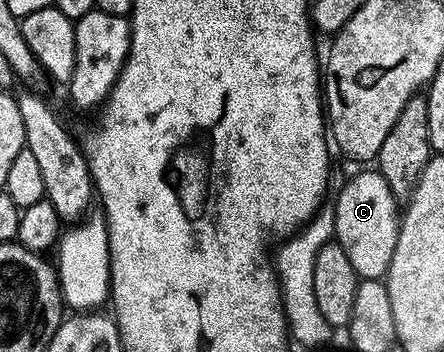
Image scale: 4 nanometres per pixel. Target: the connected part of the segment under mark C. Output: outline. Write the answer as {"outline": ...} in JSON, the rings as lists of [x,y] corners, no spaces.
{"outline":[[[360,169],[353,179],[344,183],[344,188],[336,195],[336,235],[335,242],[346,253],[350,265],[360,279],[383,280],[388,274],[388,266],[396,248],[392,235],[392,223],[398,218],[398,199],[375,169]]]}

